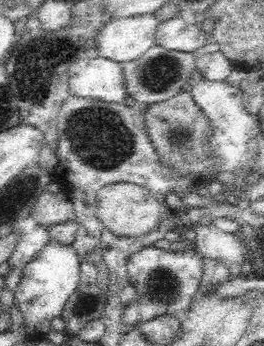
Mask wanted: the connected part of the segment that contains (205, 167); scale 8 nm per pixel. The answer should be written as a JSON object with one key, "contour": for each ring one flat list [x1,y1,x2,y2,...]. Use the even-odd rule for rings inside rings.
{"contour":[[189,91,179,93,177,97,151,105,145,113,145,131,149,135,149,141,155,147,157,159,163,169,169,169,173,177,187,177,189,183,185,187,171,189,173,195,183,197,197,187,201,187,205,181,213,181,221,177,223,161,213,153,211,137,215,133,209,117,201,111,201,107,195,103,193,95]]}

